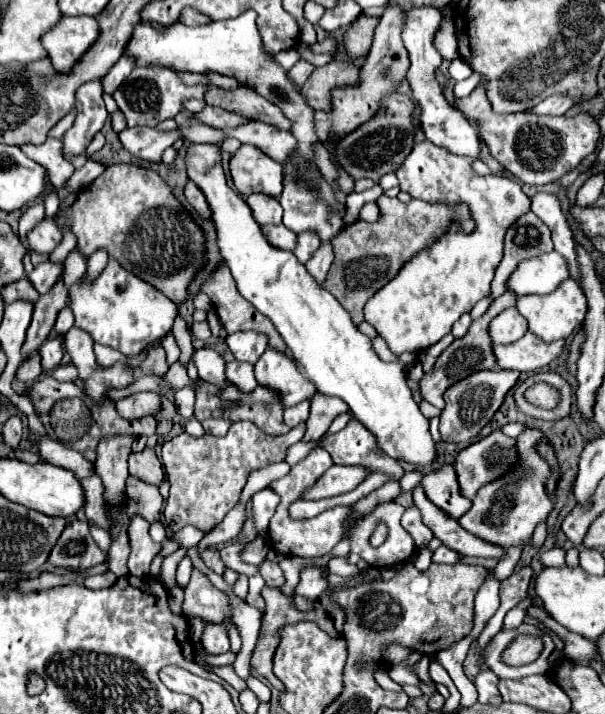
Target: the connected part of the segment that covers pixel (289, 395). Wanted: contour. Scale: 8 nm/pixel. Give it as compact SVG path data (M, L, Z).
M268 348L260 356L260 360L254 364L254 376L260 386L278 394L284 408L298 404L316 392L314 384L302 376L296 360L278 350Z

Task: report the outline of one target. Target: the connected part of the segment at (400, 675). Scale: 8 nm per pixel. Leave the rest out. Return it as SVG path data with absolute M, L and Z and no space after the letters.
M410 652L408 660L402 660L400 664L394 664L390 668L390 678L398 684L414 684L418 686L420 684L420 678L416 676L416 672L412 672L412 664L416 664L416 660L420 660L420 656L424 656L422 652Z

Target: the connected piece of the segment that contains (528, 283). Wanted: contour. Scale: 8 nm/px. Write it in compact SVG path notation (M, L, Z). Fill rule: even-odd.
M558 252L544 256L532 256L516 266L516 272L506 280L506 290L524 294L546 294L558 288L562 280L568 278L568 268Z

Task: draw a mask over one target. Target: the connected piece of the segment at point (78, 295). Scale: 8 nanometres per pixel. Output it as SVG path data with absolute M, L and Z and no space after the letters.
M112 256L106 268L94 280L78 280L68 288L68 308L76 318L76 326L88 332L96 342L110 346L126 356L142 352L150 342L162 338L174 322L178 312L176 304L158 292L152 284L140 280L120 266Z

